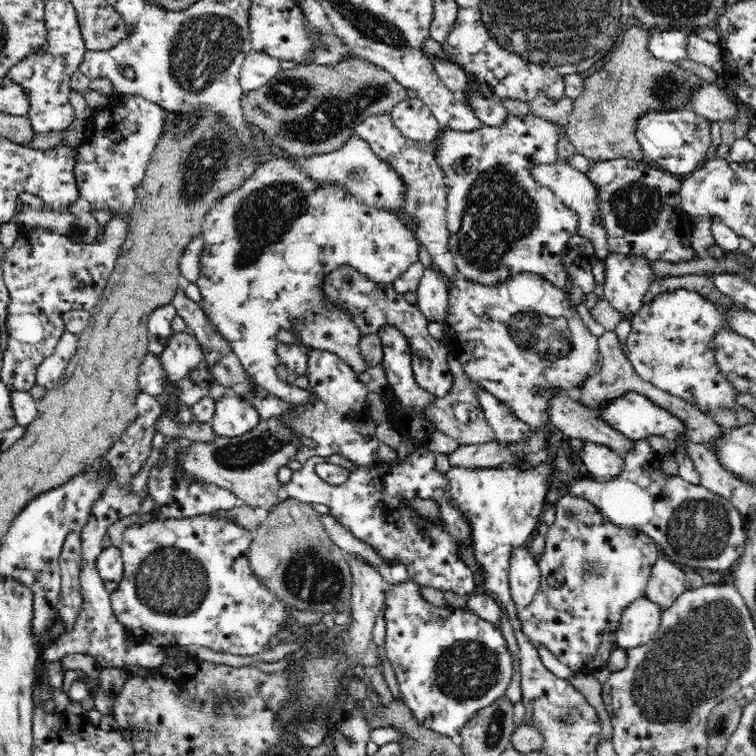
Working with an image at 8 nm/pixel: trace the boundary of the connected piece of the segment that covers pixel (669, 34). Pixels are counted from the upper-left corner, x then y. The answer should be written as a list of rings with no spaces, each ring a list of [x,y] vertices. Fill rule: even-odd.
[[[655,30],[648,40],[648,51],[660,60],[671,60],[676,63],[687,58],[685,32],[678,30]]]

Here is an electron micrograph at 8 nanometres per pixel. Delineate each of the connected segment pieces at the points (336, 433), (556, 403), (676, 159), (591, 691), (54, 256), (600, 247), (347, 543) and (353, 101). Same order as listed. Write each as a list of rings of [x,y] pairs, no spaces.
[[[311,349],[308,355],[308,364],[306,365],[307,378],[309,379],[309,388],[312,391],[312,402],[310,404],[292,404],[291,408],[297,410],[297,414],[293,417],[294,432],[302,433],[307,443],[300,446],[296,454],[287,464],[287,472],[300,470],[308,457],[327,457],[336,454],[346,457],[352,463],[357,465],[369,465],[373,461],[378,460],[378,443],[379,438],[375,436],[377,425],[374,423],[366,423],[368,417],[368,403],[365,401],[366,395],[369,393],[364,383],[364,377],[356,375],[346,365],[337,354],[328,352],[327,350]]]
[[[572,393],[556,394],[550,400],[549,419],[569,439],[596,443],[618,452],[634,450],[634,441],[600,419],[597,411],[582,406]]]
[[[694,111],[651,112],[639,119],[636,138],[639,140],[644,159],[656,162],[661,171],[670,174],[690,174],[703,166],[708,159],[708,148],[712,144],[709,120]]]
[[[582,671],[574,672],[571,679],[566,680],[568,684],[572,684],[580,694],[584,694],[584,698],[588,700],[590,706],[594,706],[594,710],[600,714],[602,720],[602,739],[611,742],[614,734],[614,727],[610,722],[608,711],[602,700],[602,684],[594,676],[594,673],[586,673]]]
[[[116,216],[100,226],[100,236],[94,244],[74,242],[70,236],[39,236],[37,230],[19,231],[13,245],[7,247],[3,261],[3,279],[9,291],[6,328],[9,334],[2,360],[1,381],[14,391],[29,392],[36,386],[36,374],[40,364],[54,351],[60,336],[66,331],[62,316],[70,310],[92,312],[98,305],[108,279],[112,275],[121,247],[128,237],[126,216]]]
[[[560,161],[552,164],[533,165],[529,172],[539,185],[549,188],[566,207],[576,211],[576,215],[579,216],[577,234],[587,237],[592,242],[598,259],[605,259],[610,254],[608,237],[606,237],[605,229],[597,222],[597,188],[593,186],[593,182],[581,171]]]
[[[319,514],[319,519],[322,521],[326,532],[330,535],[332,542],[338,545],[345,554],[356,553],[364,561],[376,568],[380,568],[380,566],[391,567],[393,565],[393,563],[386,563],[373,547],[358,540],[349,528],[340,524],[334,517],[329,516],[329,514]]]
[[[348,58],[335,65],[298,65],[292,69],[280,70],[262,88],[248,91],[241,98],[246,122],[254,124],[262,132],[264,140],[280,148],[288,156],[312,156],[316,153],[334,152],[355,134],[355,126],[368,117],[389,113],[401,100],[408,99],[404,88],[388,71],[370,61]]]

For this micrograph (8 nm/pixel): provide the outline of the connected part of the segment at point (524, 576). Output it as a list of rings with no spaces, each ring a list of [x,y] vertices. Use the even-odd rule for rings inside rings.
[[[529,544],[521,545],[513,549],[509,557],[509,582],[511,588],[512,600],[514,600],[515,608],[523,609],[532,602],[533,596],[540,590],[541,572],[536,557],[532,556]]]

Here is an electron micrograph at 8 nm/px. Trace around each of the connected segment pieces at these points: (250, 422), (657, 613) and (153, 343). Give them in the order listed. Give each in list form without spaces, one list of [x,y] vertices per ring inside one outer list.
[[[226,392],[215,402],[215,411],[209,422],[218,437],[234,438],[258,426],[259,412],[247,399]]]
[[[646,596],[631,602],[616,628],[618,646],[626,650],[646,644],[659,629],[662,614],[660,605]]]
[[[172,304],[161,305],[160,308],[152,310],[147,320],[148,350],[150,353],[159,355],[173,333],[171,322],[177,315]]]

